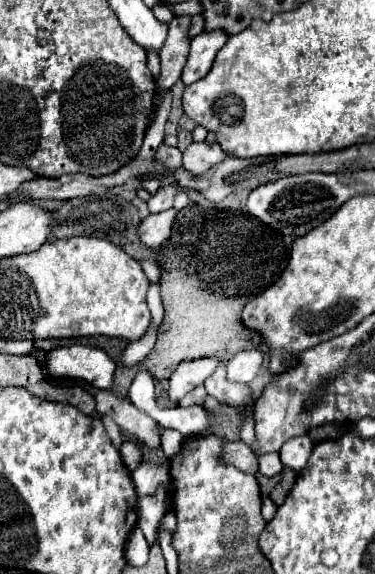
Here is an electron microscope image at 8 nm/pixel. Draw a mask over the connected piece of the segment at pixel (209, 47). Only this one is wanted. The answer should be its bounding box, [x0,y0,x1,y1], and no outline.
[182,30,228,84]

